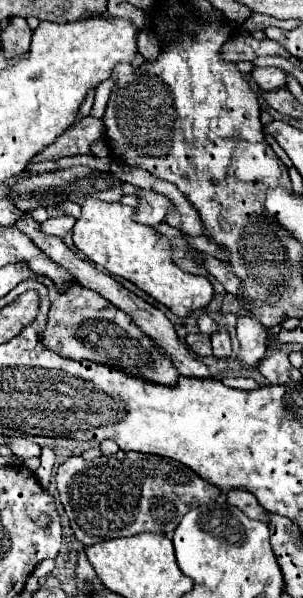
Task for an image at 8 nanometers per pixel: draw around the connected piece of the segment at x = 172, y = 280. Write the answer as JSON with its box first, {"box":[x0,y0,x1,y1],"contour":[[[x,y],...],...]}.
{"box":[73,198,213,316],"contour":[[[87,198],[81,206],[81,218],[73,228],[75,246],[93,262],[103,266],[109,274],[133,282],[151,298],[167,306],[177,316],[189,316],[195,310],[203,310],[213,298],[213,286],[205,276],[195,276],[179,270],[169,254],[165,242],[151,226],[135,222],[133,208],[119,202],[103,202]]]}

